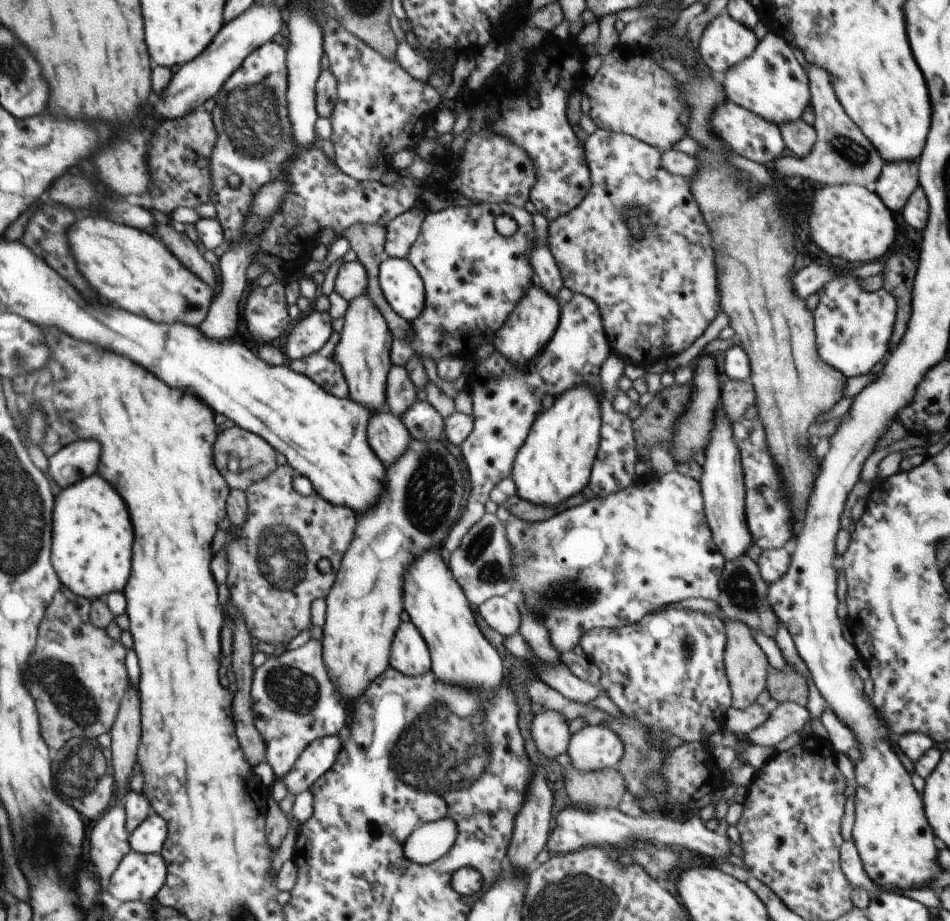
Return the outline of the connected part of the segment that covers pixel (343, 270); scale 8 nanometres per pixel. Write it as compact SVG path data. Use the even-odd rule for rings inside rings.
M358 260L342 262L336 270L335 290L348 302L367 292L369 280L366 267Z

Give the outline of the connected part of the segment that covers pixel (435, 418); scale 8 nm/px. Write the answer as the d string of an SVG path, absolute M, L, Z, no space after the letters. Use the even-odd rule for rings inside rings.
M416 401L400 420L413 439L438 441L444 435L445 420L428 401Z

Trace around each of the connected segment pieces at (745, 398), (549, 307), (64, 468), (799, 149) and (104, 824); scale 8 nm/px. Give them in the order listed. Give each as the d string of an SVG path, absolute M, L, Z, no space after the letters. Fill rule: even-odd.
M726 380L721 388L721 408L733 423L740 420L749 406L755 404L755 388L750 380Z
M534 282L526 289L525 295L518 301L509 314L504 325L497 330L492 340L495 350L511 360L517 367L525 367L534 357L542 352L546 343L552 338L560 322L562 303L557 297L548 294Z
M80 440L48 458L48 472L51 479L65 489L86 476L92 476L98 468L98 458L100 444L94 440Z
M796 119L794 122L782 123L779 129L794 156L803 159L811 153L817 139L814 125L809 125L804 119Z
M116 801L90 832L90 860L94 864L94 872L104 883L108 882L120 861L131 851L125 824L124 807Z

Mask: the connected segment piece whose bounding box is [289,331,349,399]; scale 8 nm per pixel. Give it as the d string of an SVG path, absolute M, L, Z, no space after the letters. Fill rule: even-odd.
M333 331L328 342L318 352L303 359L292 359L289 367L297 373L311 378L327 393L339 399L349 398L349 386L343 370L334 362L333 352L341 339L339 332Z

